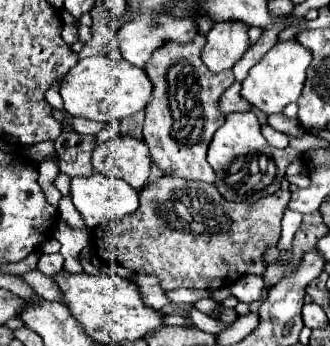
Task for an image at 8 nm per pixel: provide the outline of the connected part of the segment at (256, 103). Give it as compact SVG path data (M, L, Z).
M289 40L289 42L277 42L273 50L269 50L265 54L265 58L255 64L247 78L241 82L241 96L257 110L269 114L275 112L283 112L283 108L291 102L297 102L297 98L301 96L303 84L305 84L305 70L311 62L311 52L301 46L297 40Z

